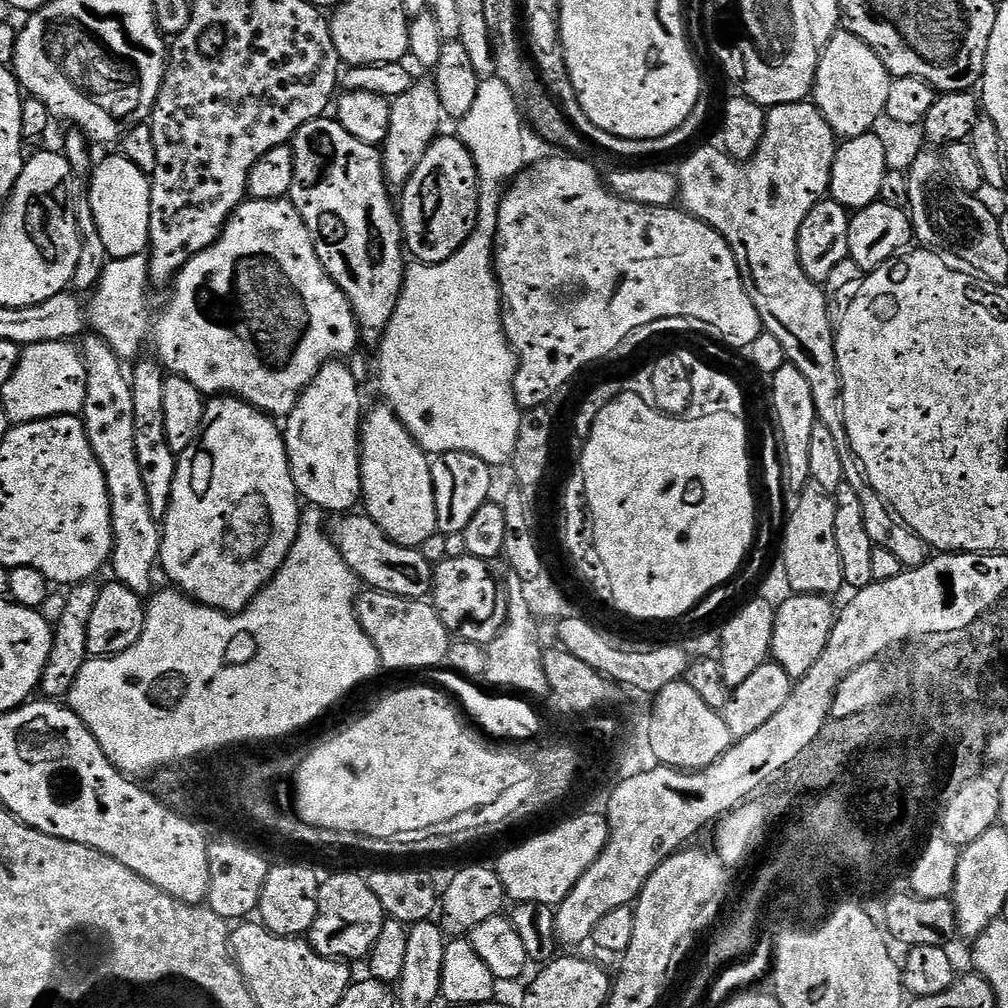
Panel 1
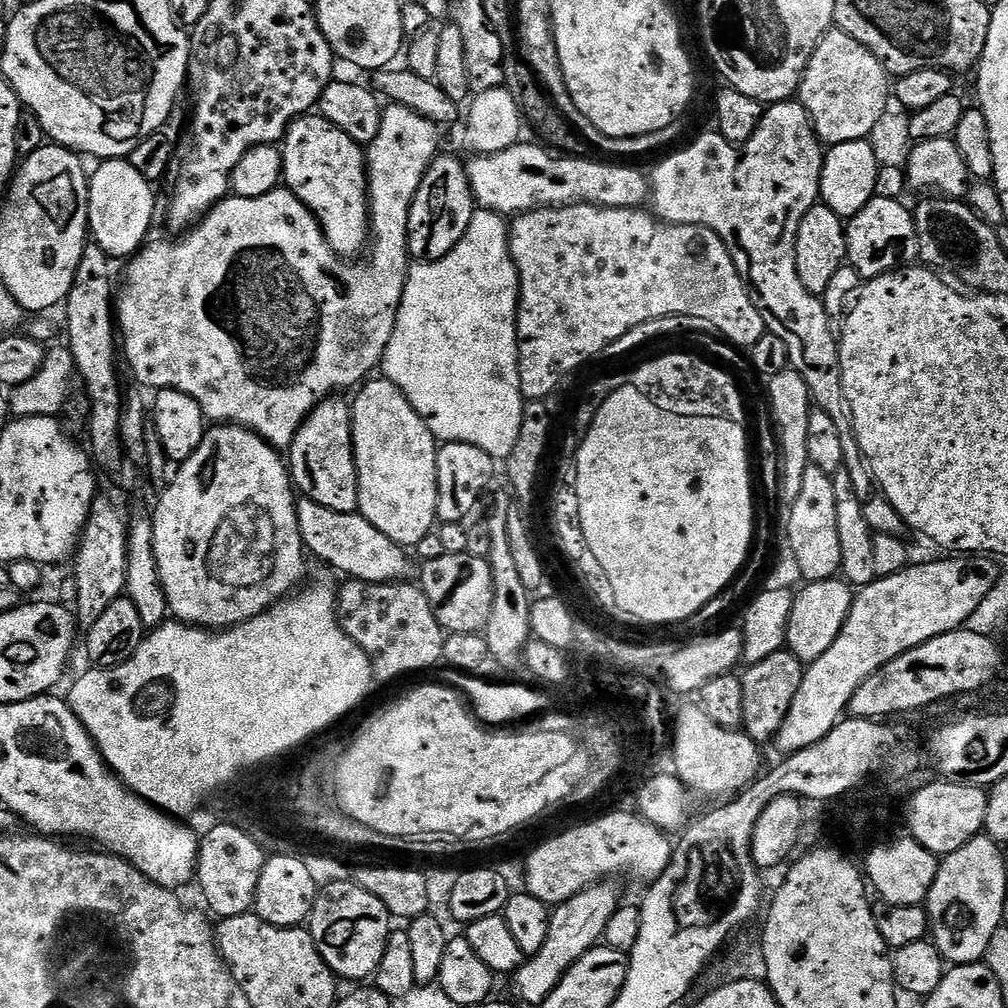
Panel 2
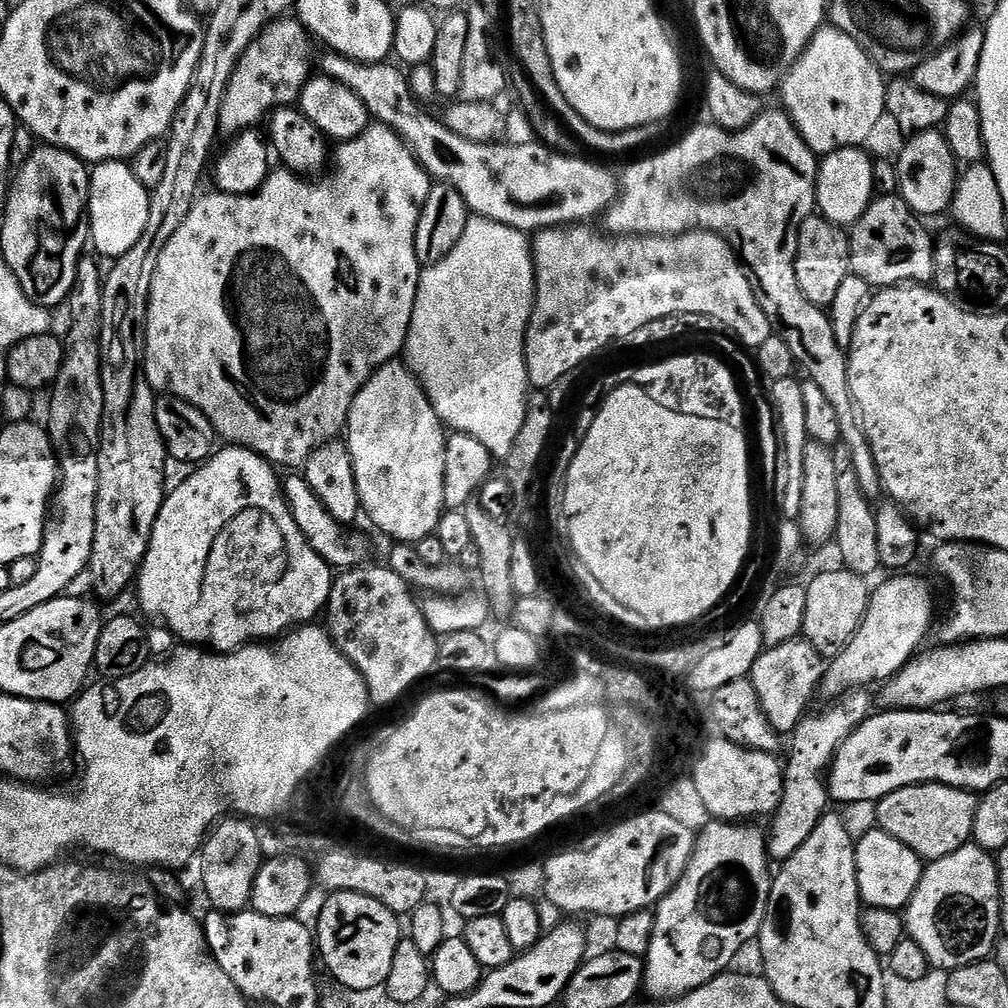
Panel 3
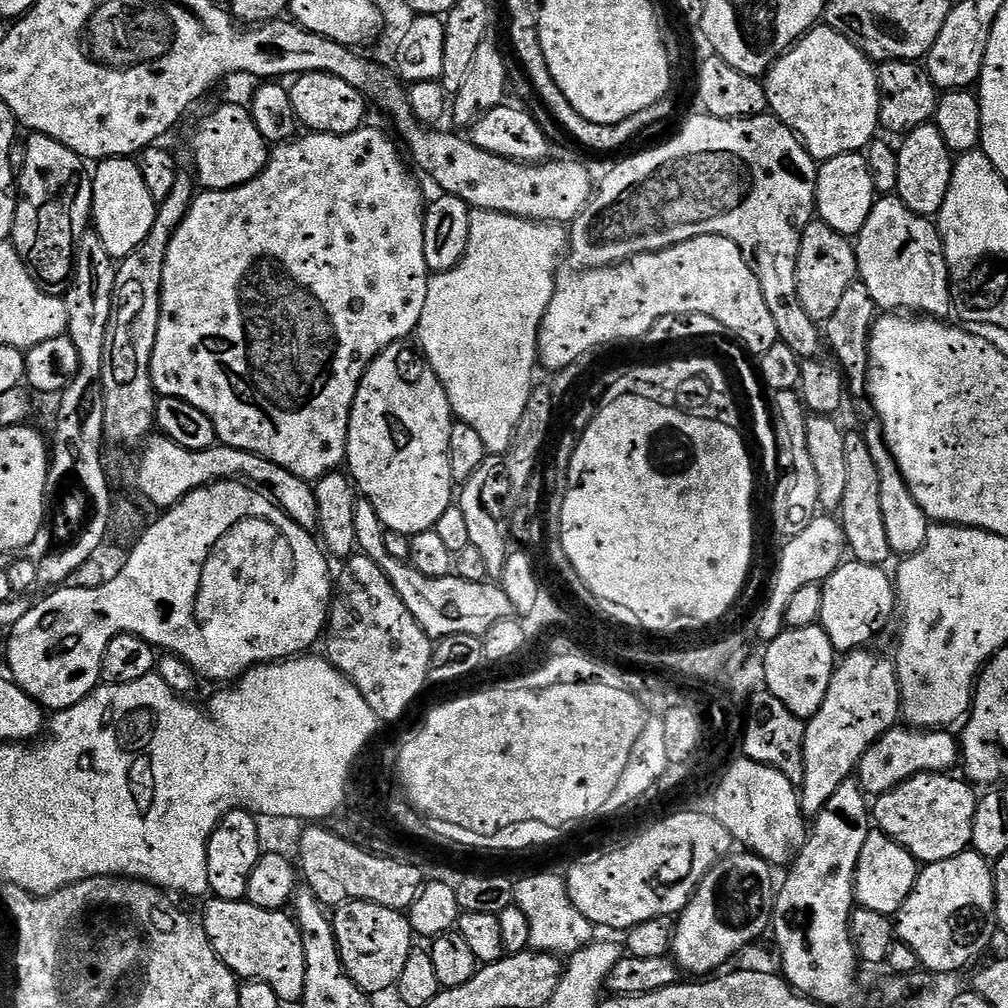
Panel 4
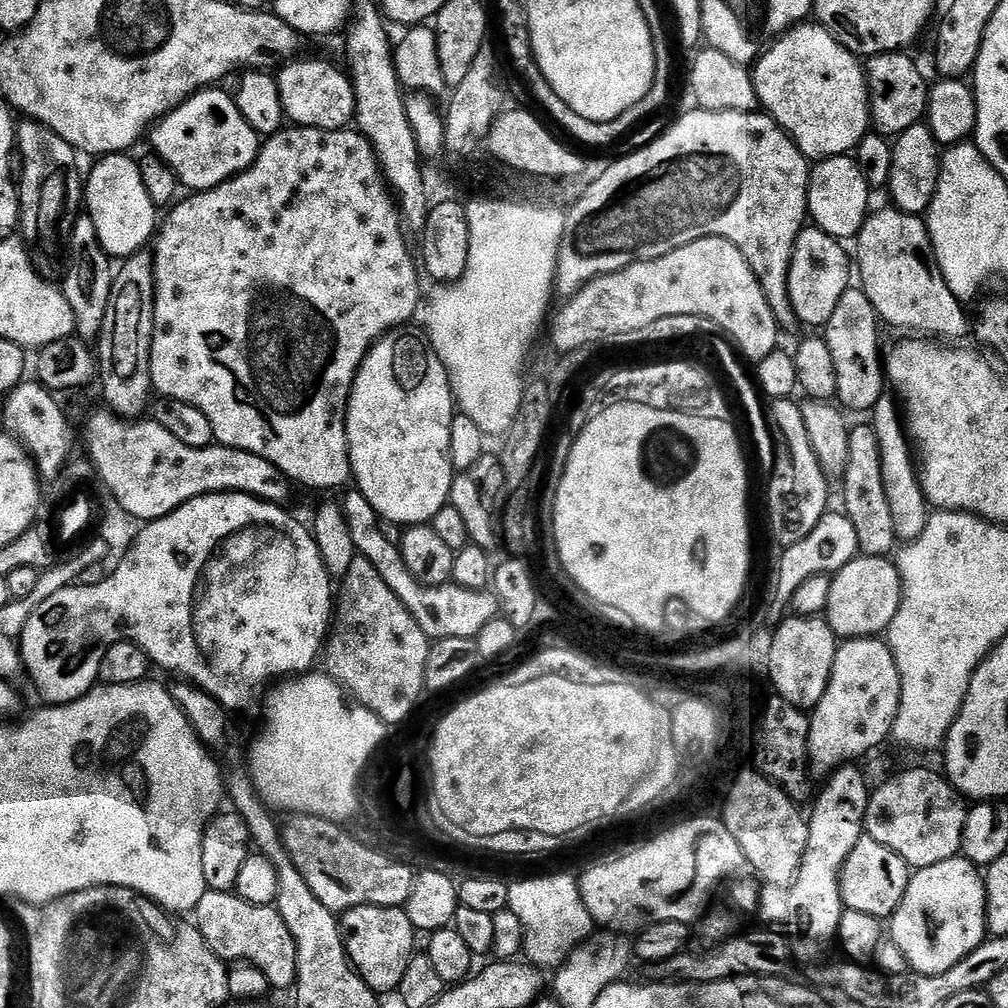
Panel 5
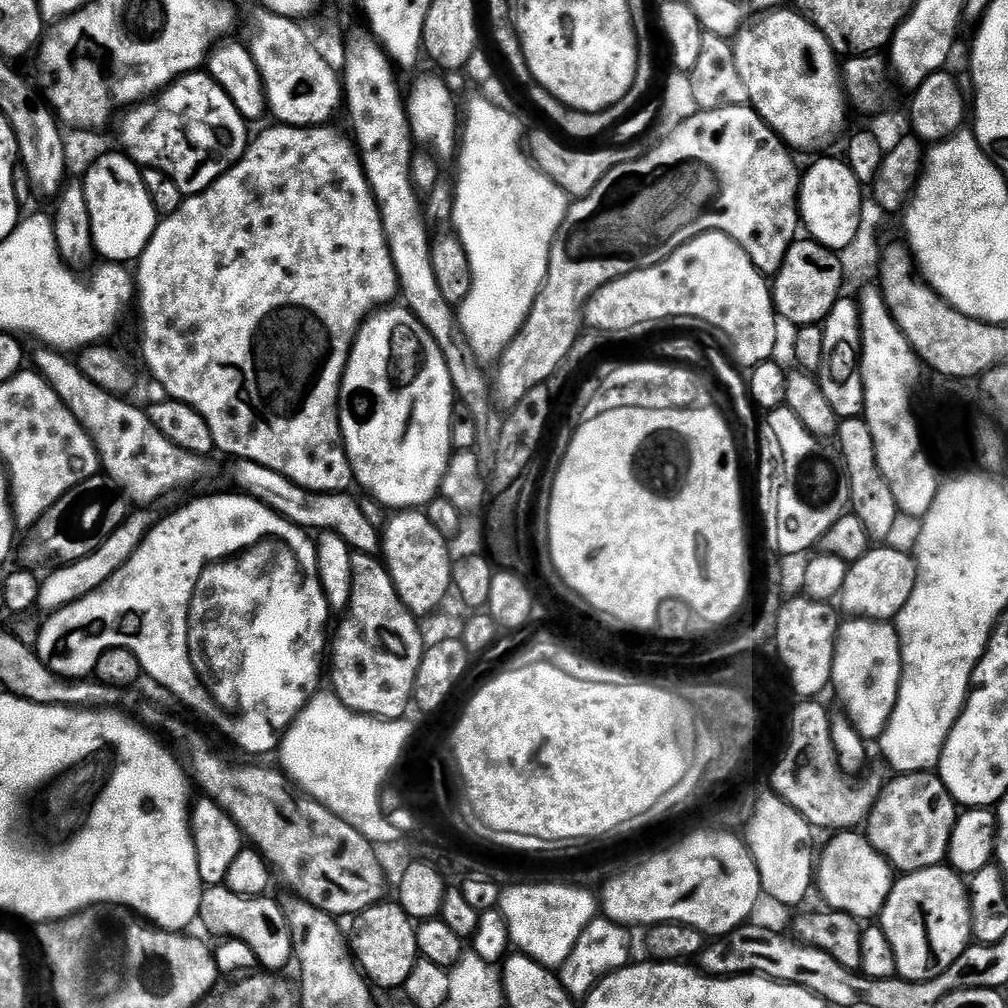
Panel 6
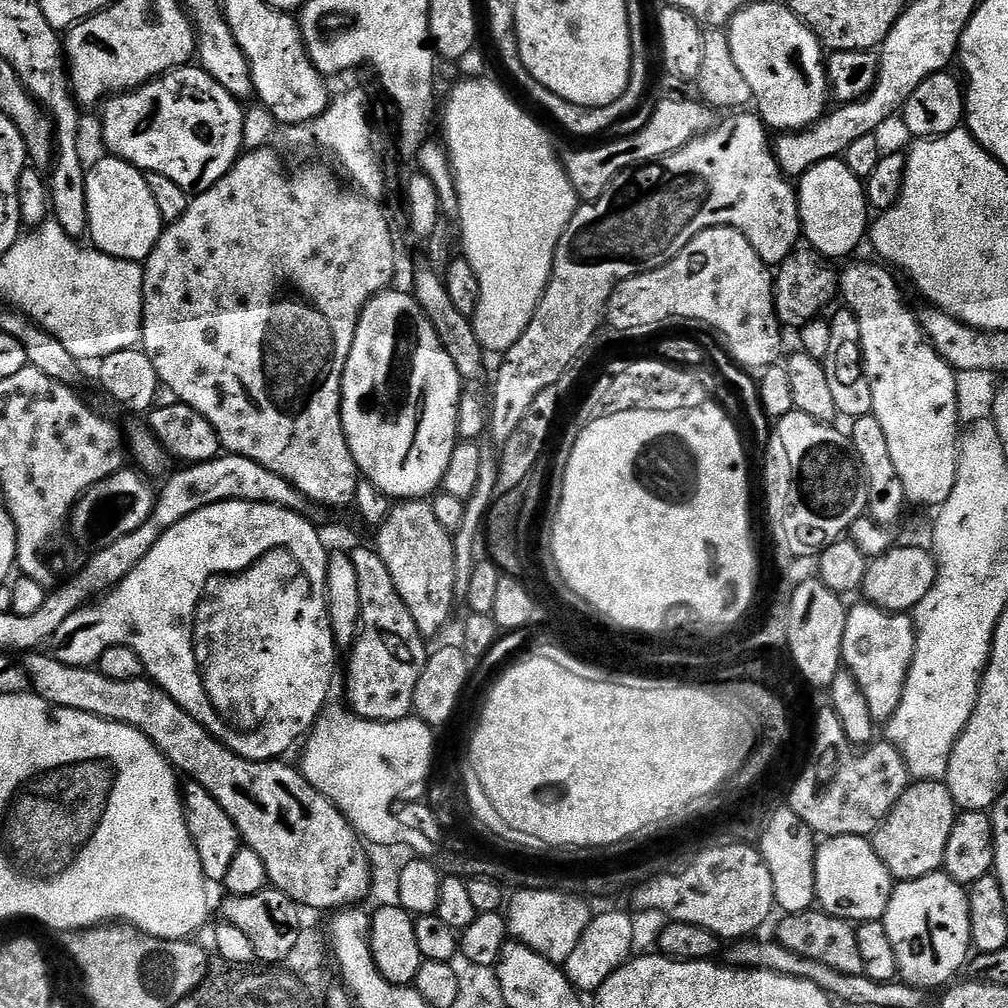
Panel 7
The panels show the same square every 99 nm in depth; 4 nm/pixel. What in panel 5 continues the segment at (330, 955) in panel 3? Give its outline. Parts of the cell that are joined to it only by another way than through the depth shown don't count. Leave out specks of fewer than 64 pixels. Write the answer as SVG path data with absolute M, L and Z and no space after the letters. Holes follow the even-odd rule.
M373 904L358 906L343 913L340 930L344 934L348 961L366 982L366 986L370 986L377 994L397 991L402 974L406 974L406 966L417 951L418 929L410 922L407 911L403 907L383 908Z

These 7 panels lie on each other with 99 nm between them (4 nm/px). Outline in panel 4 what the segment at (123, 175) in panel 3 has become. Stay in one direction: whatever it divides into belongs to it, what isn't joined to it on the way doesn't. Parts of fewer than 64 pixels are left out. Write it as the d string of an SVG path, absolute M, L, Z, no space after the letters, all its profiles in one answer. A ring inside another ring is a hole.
M117 158L114 160L101 160L95 165L91 173L92 178L92 210L91 223L96 223L96 236L100 244L115 258L129 256L136 247L150 234L150 226L154 226L158 201L152 197L150 190L146 190L146 182L142 178L139 163L132 158Z

